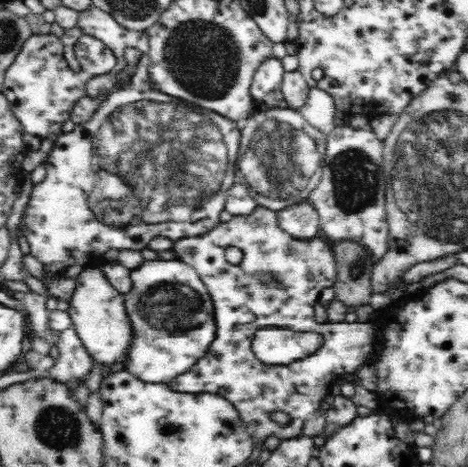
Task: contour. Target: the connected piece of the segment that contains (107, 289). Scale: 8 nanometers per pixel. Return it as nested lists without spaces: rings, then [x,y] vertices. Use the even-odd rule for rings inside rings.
[[[87,268],[80,271],[75,276],[74,294],[68,301],[70,308],[67,312],[72,318],[75,330],[78,332],[84,347],[96,364],[101,364],[102,366],[114,364],[114,362],[118,362],[118,360],[125,357],[128,352],[131,352],[134,328],[132,328],[132,322],[128,318],[128,312],[126,312],[124,295],[119,290],[114,290],[112,284],[104,278],[102,270],[90,270],[90,268]]]

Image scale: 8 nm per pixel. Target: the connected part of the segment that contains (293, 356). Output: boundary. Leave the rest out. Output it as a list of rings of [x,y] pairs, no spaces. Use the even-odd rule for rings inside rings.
[[[270,327],[256,332],[255,356],[268,365],[286,365],[322,349],[325,338],[317,333],[294,333],[287,327]]]

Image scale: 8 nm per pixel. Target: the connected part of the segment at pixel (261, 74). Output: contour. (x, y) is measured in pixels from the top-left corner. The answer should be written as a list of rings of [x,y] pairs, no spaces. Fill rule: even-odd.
[[[272,56],[262,62],[260,68],[254,73],[250,88],[250,94],[254,100],[263,101],[270,92],[281,90],[284,74],[286,74],[286,70],[280,59]]]

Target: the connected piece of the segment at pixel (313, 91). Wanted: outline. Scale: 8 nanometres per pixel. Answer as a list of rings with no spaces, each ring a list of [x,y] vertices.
[[[309,88],[308,100],[306,105],[300,109],[302,116],[307,122],[328,134],[336,127],[334,118],[336,118],[337,104],[330,93],[320,88]]]

